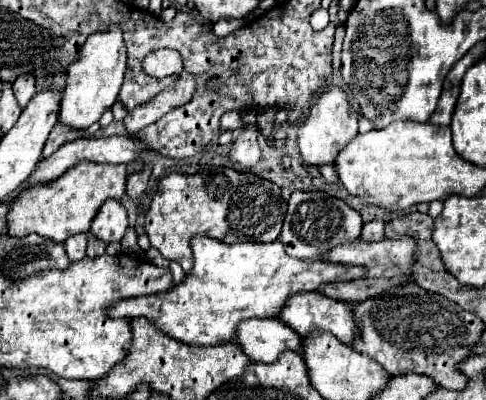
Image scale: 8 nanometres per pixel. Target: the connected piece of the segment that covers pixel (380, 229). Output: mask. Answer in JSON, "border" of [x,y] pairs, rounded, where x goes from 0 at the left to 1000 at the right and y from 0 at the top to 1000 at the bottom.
{"border":[[[770,550],[770,555],[757,555],[749,560],[745,570],[745,600],[753,605],[770,605],[770,600],[790,600],[790,555],[782,550]]]}

